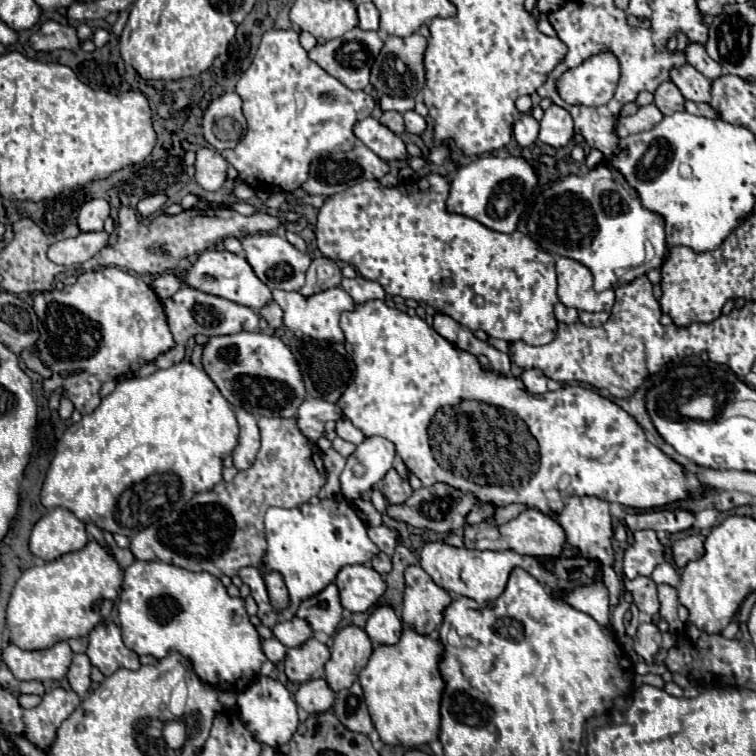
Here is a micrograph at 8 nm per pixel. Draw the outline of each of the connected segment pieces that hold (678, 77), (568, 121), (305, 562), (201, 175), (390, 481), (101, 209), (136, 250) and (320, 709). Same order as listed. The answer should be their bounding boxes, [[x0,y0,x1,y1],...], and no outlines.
[[671,65,711,103],[539,105,573,149],[239,499,379,627],[195,149,229,191],[381,469,413,505],[77,199,109,233],[83,207,299,275],[295,679,335,715]]

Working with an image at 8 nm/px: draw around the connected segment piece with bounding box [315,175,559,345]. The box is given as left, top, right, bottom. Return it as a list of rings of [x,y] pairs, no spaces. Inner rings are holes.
[[[427,175],[427,177],[421,177],[419,181],[415,183],[401,183],[401,185],[395,185],[395,187],[385,187],[381,185],[379,181],[363,181],[363,183],[357,183],[349,189],[345,189],[343,193],[337,193],[333,197],[329,197],[329,201],[319,209],[319,229],[315,229],[315,237],[317,237],[317,247],[319,251],[333,259],[333,261],[345,261],[345,263],[353,263],[357,267],[357,271],[365,277],[365,279],[371,279],[371,281],[377,281],[389,295],[399,295],[403,299],[415,299],[415,301],[423,301],[425,305],[453,317],[457,323],[469,327],[471,331],[485,331],[487,335],[491,337],[497,337],[497,339],[503,339],[507,343],[511,341],[525,341],[529,345],[545,345],[549,343],[553,337],[555,337],[555,327],[557,327],[557,319],[553,315],[553,307],[555,303],[559,301],[557,299],[557,273],[555,273],[555,257],[545,253],[543,249],[537,247],[537,243],[515,231],[515,233],[497,233],[497,231],[491,231],[487,229],[485,225],[481,225],[479,221],[475,219],[469,219],[469,217],[463,217],[463,215],[455,215],[455,213],[447,213],[445,211],[445,201],[447,201],[447,195],[449,195],[449,183],[441,177],[441,175]],[[475,297],[483,297],[483,305],[477,307],[473,303]]]

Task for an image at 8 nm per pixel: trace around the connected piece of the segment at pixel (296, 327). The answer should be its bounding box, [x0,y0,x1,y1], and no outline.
[273,287,355,343]

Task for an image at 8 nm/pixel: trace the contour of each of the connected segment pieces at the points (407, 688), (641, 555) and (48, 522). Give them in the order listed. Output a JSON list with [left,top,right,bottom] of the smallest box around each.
[[359,627,443,747],[625,531,665,579],[29,507,87,561]]

